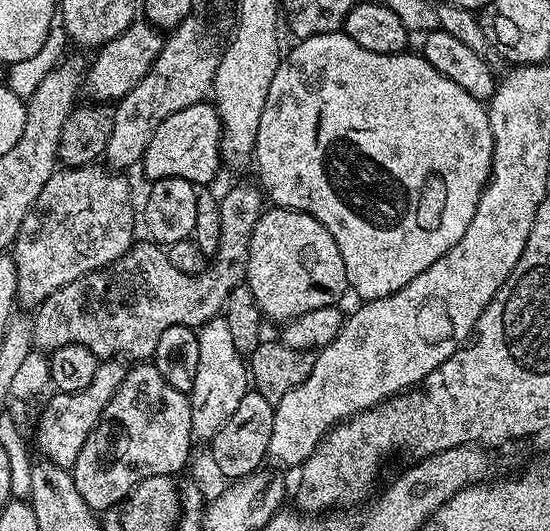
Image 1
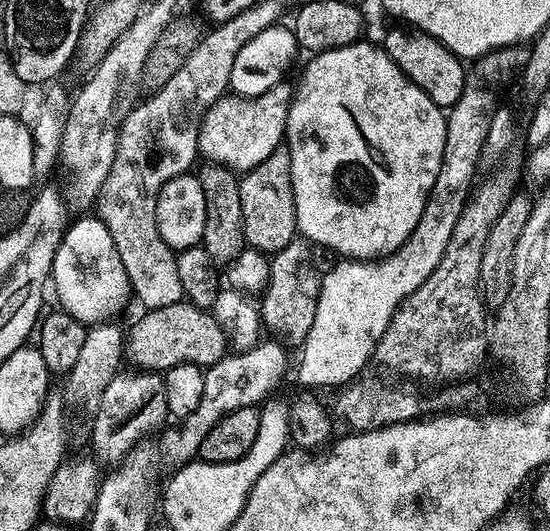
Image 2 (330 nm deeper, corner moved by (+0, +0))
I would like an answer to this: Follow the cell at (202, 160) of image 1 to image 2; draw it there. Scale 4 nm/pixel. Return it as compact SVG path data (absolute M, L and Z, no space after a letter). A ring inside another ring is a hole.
M281 82L261 96L225 94L204 116L200 127L199 155L205 161L225 164L237 174L249 172L258 162L266 162L274 150L285 143L286 118L290 114L293 85Z

